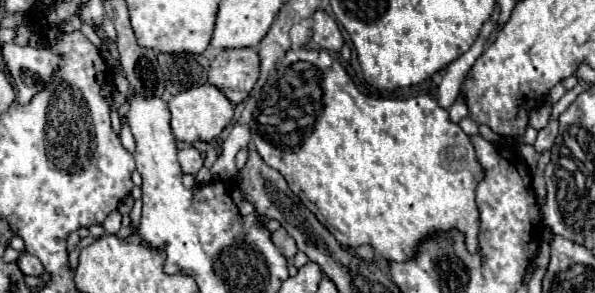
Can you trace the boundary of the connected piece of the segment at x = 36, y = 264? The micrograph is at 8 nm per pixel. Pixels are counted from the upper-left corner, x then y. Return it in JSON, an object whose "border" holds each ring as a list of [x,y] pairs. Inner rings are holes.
{"border":[[[22,251],[20,259],[18,259],[16,263],[18,263],[18,267],[20,267],[20,271],[22,271],[24,275],[42,275],[42,273],[44,273],[44,267],[42,267],[40,259],[34,257],[34,255],[28,253],[28,251]]]}

